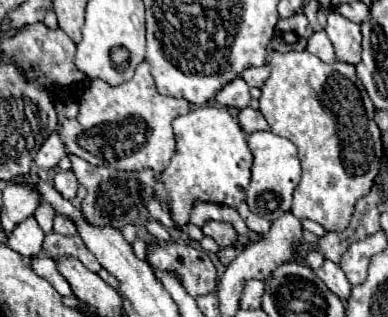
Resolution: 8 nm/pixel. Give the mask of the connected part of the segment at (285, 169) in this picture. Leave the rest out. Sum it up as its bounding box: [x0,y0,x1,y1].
[247,131,301,221]

